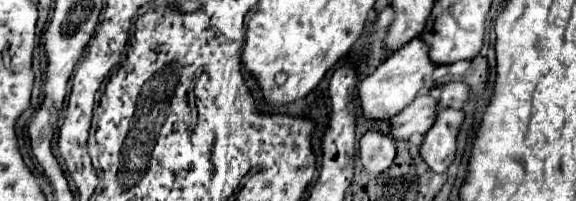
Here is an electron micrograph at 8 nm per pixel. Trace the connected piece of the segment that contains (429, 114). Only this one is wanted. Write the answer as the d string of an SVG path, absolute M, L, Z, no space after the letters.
M417 95L411 105L391 117L388 134L395 140L396 149L399 141L408 141L413 133L427 133L435 123L439 109L439 101L431 95Z

